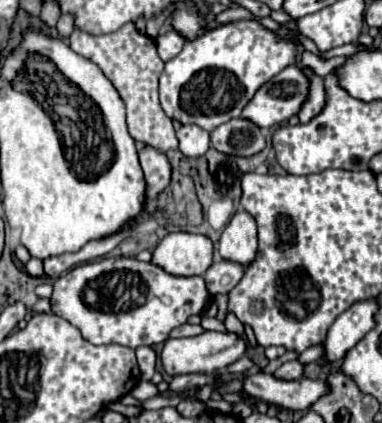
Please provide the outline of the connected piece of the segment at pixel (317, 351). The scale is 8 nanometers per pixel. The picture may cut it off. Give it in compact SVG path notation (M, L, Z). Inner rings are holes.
M319 344L316 346L309 347L303 353L300 354L299 361L306 365L312 362L316 362L317 359L322 358L324 355L324 346Z

